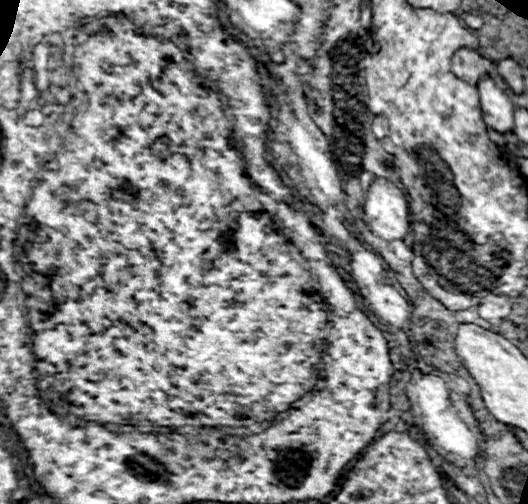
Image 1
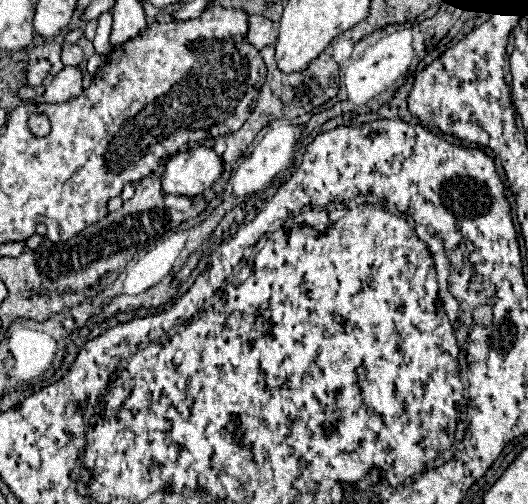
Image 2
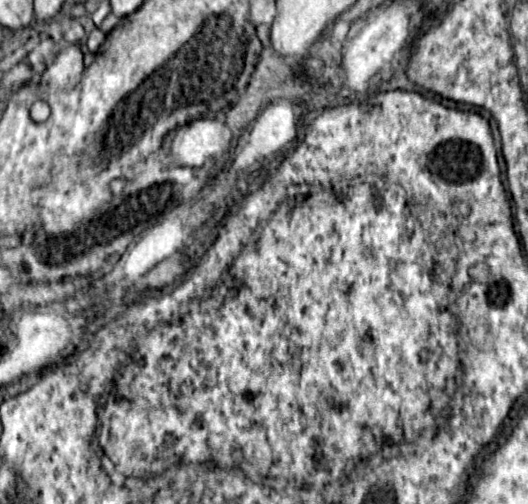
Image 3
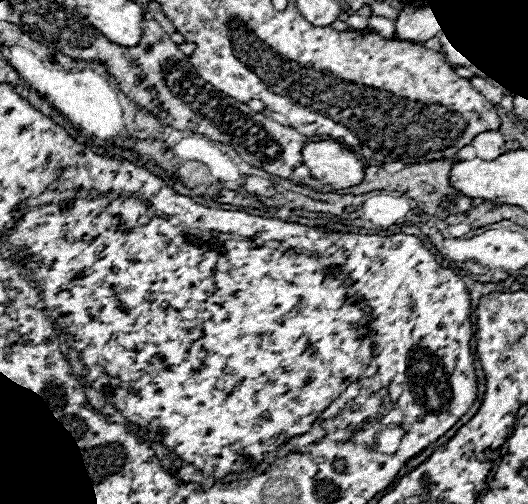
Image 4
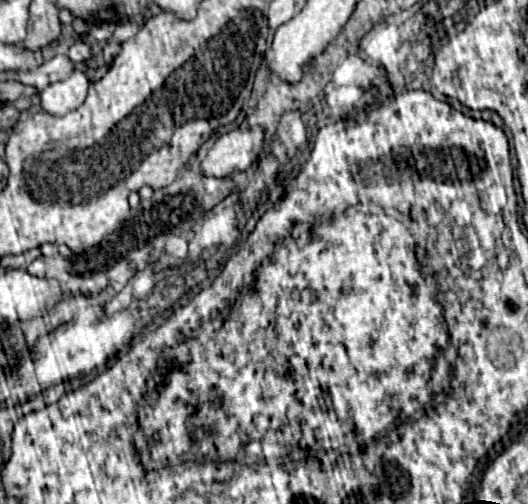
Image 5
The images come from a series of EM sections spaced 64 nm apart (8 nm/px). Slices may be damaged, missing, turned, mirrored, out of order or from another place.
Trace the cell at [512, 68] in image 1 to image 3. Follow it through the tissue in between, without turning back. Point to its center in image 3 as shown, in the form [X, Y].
[45, 50]

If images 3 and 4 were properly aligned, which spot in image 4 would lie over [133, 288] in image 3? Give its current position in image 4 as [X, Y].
[171, 157]

